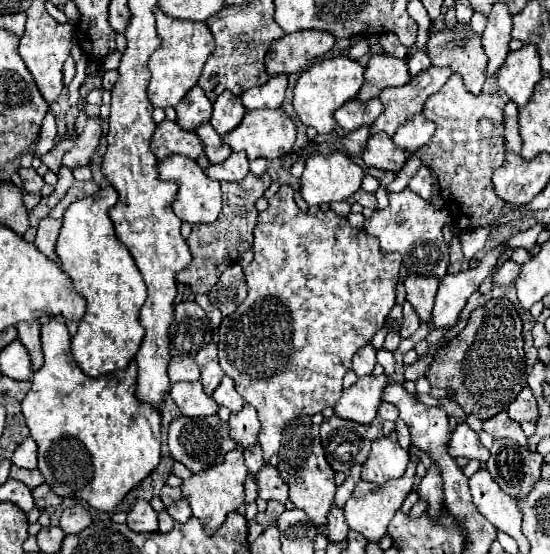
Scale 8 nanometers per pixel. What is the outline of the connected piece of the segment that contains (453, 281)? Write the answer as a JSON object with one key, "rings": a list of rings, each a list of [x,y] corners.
{"rings":[[[504,244],[490,250],[476,268],[470,268],[458,274],[446,274],[440,280],[440,290],[436,294],[436,304],[430,320],[434,322],[434,328],[454,326],[458,322],[458,316],[466,306],[470,294],[474,294],[480,288],[480,284],[488,276],[492,276],[502,254],[504,254]]]}

